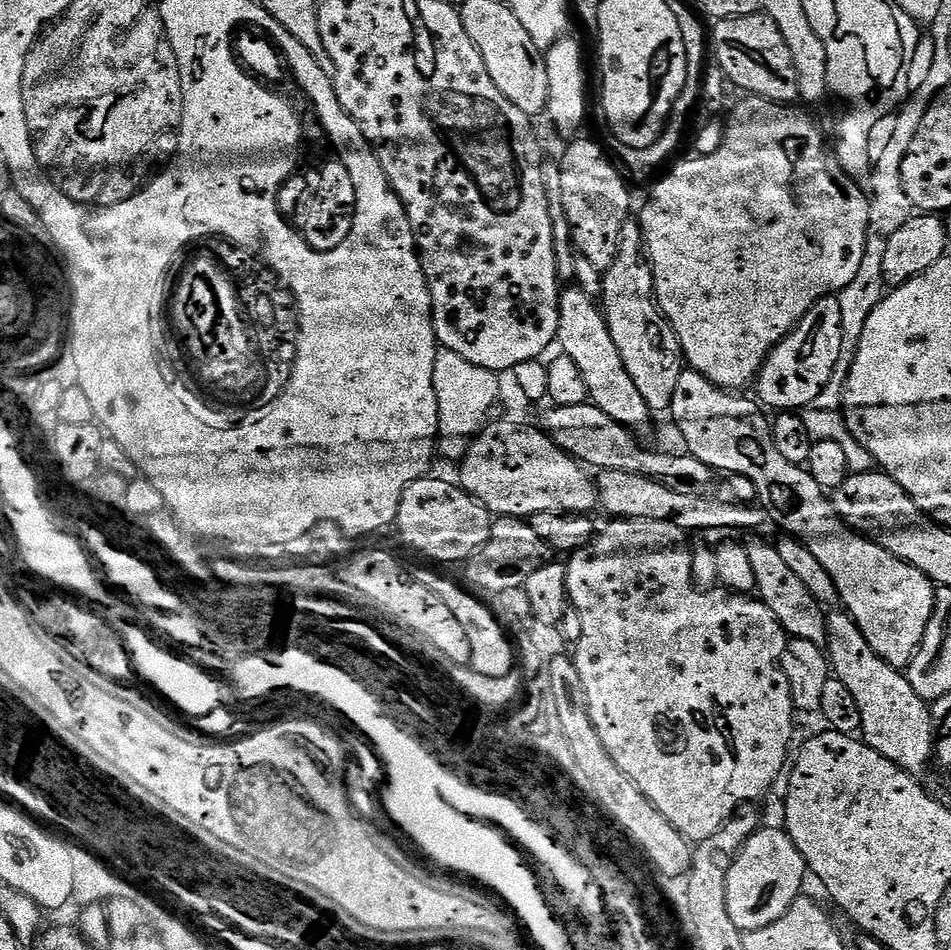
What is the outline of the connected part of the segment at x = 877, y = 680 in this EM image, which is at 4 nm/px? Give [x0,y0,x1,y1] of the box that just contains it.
[827,610,934,774]

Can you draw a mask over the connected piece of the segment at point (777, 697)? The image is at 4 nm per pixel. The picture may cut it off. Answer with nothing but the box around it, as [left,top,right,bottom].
[566,518,794,842]

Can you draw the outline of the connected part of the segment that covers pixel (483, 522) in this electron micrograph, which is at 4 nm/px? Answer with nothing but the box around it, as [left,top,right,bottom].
[394,479,494,565]

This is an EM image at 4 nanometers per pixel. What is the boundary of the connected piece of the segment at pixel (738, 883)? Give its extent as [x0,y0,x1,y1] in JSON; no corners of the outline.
[726,826,806,934]

